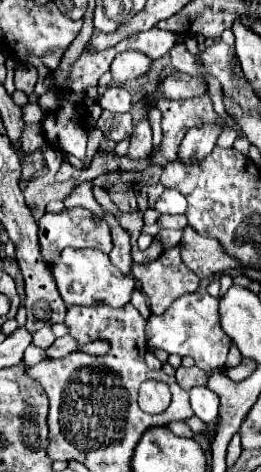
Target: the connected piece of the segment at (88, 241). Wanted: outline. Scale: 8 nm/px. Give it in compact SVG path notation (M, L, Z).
M71 208L71 210L63 210L59 214L43 214L39 220L39 244L41 244L43 260L47 264L55 262L55 258L67 246L71 246L71 248L99 248L105 254L109 254L113 248L109 226L103 220L97 220L85 208Z

